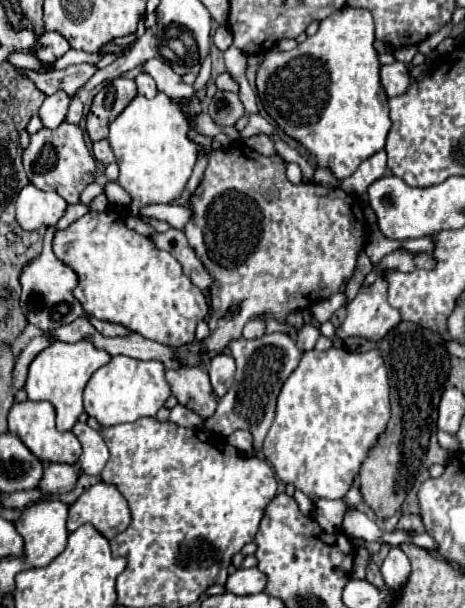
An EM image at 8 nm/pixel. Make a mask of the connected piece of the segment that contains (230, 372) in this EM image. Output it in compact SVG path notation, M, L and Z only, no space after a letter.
M218 354L210 362L208 374L210 374L210 382L216 396L222 398L230 390L232 380L234 380L234 358L230 354Z

